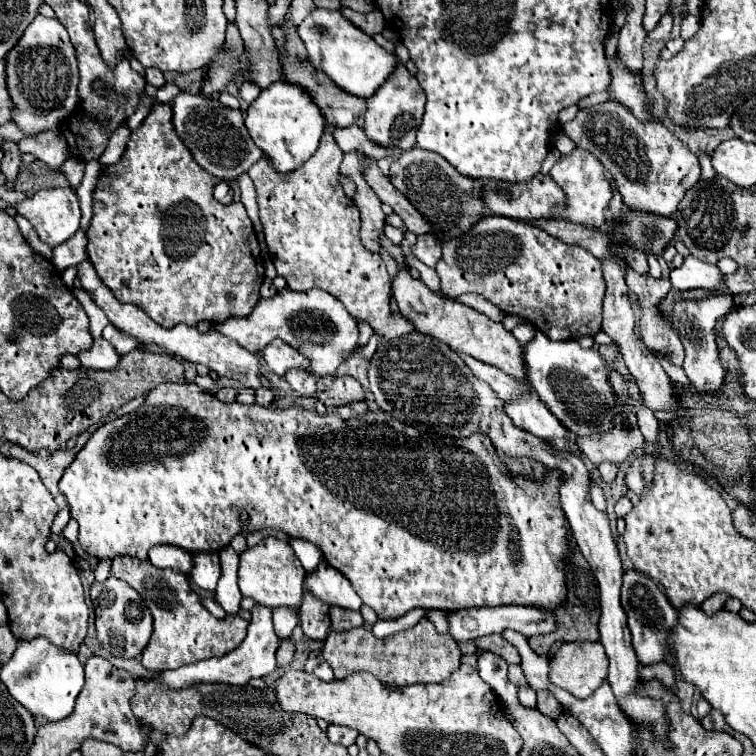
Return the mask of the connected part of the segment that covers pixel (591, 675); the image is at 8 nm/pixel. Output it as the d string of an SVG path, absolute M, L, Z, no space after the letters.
M563 642L549 658L549 680L577 698L591 696L607 676L607 654L599 642Z

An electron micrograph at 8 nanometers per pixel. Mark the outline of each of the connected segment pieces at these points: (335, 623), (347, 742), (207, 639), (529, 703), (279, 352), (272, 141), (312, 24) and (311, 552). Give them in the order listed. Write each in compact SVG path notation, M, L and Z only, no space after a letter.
M333 606L329 610L331 614L331 630L351 630L355 626L361 626L363 624L363 618L359 612L355 610L343 610L343 608L337 608Z
M329 724L327 728L327 734L329 734L329 740L333 744L343 744L343 746L351 746L357 738L357 732L349 726L337 726L337 724Z
M115 556L111 560L111 574L133 586L153 614L155 630L141 654L141 664L149 670L171 670L205 658L223 656L235 650L247 634L249 622L241 616L225 616L223 620L217 620L213 614L209 614L199 596L191 590L187 574L183 572L171 568L161 570L149 560L137 560L133 556Z
M520 686L518 696L519 696L519 701L524 706L527 706L528 708L537 707L536 693L529 686Z
M275 340L271 342L271 346L267 346L263 350L263 358L267 362L267 366L275 372L275 374L285 374L291 368L303 368L303 370L311 370L309 368L309 360L299 354L297 350L293 350L291 346L287 346L283 340Z
M273 82L245 112L245 126L251 140L263 150L273 170L279 174L289 174L303 166L317 150L319 138L325 130L325 118L321 110L311 102L311 98L291 82Z
M315 8L299 24L297 34L307 48L309 62L317 70L325 72L341 90L359 98L369 98L369 94L373 94L379 84L387 80L397 64L397 58L393 54L385 52L369 34L363 34L363 30L353 26L341 12Z
M291 540L289 544L291 544L291 548L295 550L297 558L301 560L301 564L303 564L303 568L305 568L307 572L315 570L315 566L323 560L323 556L319 554L319 548L315 548L315 546L313 546L311 542L307 542L307 540Z

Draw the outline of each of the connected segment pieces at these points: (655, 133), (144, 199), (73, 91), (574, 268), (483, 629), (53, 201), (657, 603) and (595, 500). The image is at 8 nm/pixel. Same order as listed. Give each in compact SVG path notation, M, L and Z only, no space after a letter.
M609 100L587 110L579 110L577 118L563 126L563 132L571 136L579 148L585 148L599 158L599 162L613 174L617 190L623 196L623 204L633 210L671 216L685 192L701 178L697 156L685 142L659 122L639 122L617 102Z
M155 102L149 116L143 120L143 124L137 130L133 130L131 140L129 140L127 150L121 156L121 160L115 166L103 168L99 184L93 192L93 218L91 218L89 230L87 230L89 260L93 262L99 278L111 288L111 292L121 302L131 302L131 304L139 306L153 322L157 322L163 328L173 328L177 324L197 326L203 320L219 324L219 322L225 322L231 316L247 316L247 314L251 314L251 310L255 308L255 302L259 300L259 286L265 278L265 268L263 268L263 262L261 262L259 242L257 242L253 224L251 224L251 220L245 212L245 206L241 204L241 198L239 198L239 194L241 194L239 184L231 182L231 190L233 190L233 202L231 204L221 204L213 198L215 184L219 184L219 178L211 178L211 174L207 174L201 166L195 166L195 162L191 162L191 154L187 154L187 148L183 146L183 142L179 142L179 136L175 134L173 126L171 126L171 106Z
M39 14L39 18L27 26L23 38L7 54L7 86L11 100L17 104L13 120L27 136L53 130L75 114L79 106L79 70L75 48L59 20Z
M489 216L473 224L465 234L443 240L443 256L439 260L441 292L445 298L457 298L475 292L495 304L503 314L515 314L531 322L551 340L575 340L601 332L601 312L606 283L599 259L580 246L567 246L551 238L529 222L505 216Z
M481 606L481 608L455 610L447 616L447 622L449 622L449 634L457 642L475 640L475 638L487 636L487 634L501 634L507 628L511 628L515 632L521 632L527 638L533 636L533 634L549 634L549 632L555 630L555 614L545 612L545 610L535 610L531 606L497 606L497 608Z
M71 188L39 190L35 196L19 202L15 208L33 224L39 238L51 248L69 240L79 230L81 210Z
M629 570L623 574L623 590L621 590L621 604L627 612L627 622L633 634L633 648L641 664L655 664L667 658L665 640L671 628L677 622L677 610L667 602L661 588L645 574L637 570Z
M591 482L589 494L593 505L600 511L605 511L607 502L604 497L602 489L595 483Z

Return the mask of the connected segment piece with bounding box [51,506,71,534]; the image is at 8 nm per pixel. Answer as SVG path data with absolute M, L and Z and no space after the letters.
M65 506L63 510L59 510L57 512L57 516L55 516L55 522L53 522L53 528L51 528L51 532L55 532L55 534L61 534L63 532L63 528L67 526L67 522L69 522L69 508Z

